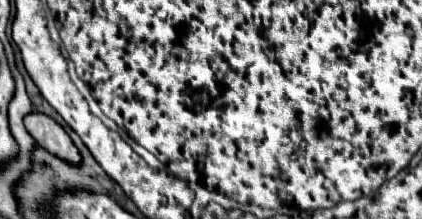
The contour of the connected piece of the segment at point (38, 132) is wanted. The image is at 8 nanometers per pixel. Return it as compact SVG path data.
M29 113L25 117L25 127L39 147L47 149L49 153L67 161L69 165L81 163L79 149L75 147L71 137L65 133L65 129L59 123L55 123L51 117L43 113Z

